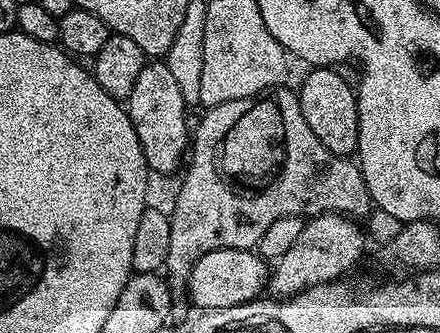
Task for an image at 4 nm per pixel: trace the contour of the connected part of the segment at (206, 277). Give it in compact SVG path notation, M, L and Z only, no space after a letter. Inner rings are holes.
M234 247L219 249L199 257L189 271L187 292L202 312L219 311L240 303L251 303L266 290L267 263L252 250L240 251ZM266 267L266 271L265 271Z

